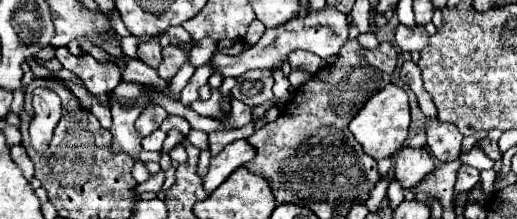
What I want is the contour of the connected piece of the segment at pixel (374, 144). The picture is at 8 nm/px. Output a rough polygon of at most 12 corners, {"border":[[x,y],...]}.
{"border":[[387,84],[349,122],[367,156],[395,156],[409,130],[405,90]]}

